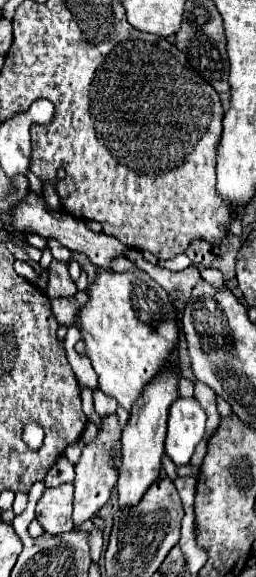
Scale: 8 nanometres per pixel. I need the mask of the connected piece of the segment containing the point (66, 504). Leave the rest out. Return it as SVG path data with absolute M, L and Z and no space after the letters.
M72 484L46 488L36 506L36 520L48 534L62 534L74 528L72 522Z

